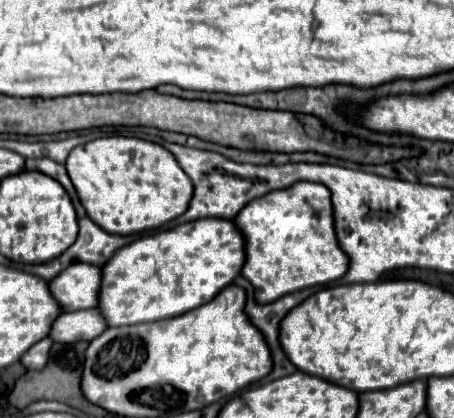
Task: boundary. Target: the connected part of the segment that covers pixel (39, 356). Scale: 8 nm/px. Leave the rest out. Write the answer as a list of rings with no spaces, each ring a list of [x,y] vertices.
[[[44,338],[40,340],[38,344],[34,344],[24,356],[22,356],[22,364],[28,368],[28,370],[42,370],[48,362],[48,354],[50,354],[50,348],[52,348],[52,340],[50,338]]]

